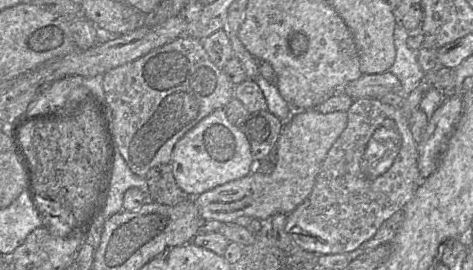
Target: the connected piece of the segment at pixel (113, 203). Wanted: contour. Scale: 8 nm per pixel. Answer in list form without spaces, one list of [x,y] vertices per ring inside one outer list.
[[[117,151],[108,197],[102,211],[105,220],[123,210],[124,195],[132,187],[137,187],[145,194],[149,194],[149,186],[145,178],[134,174],[120,152]]]

